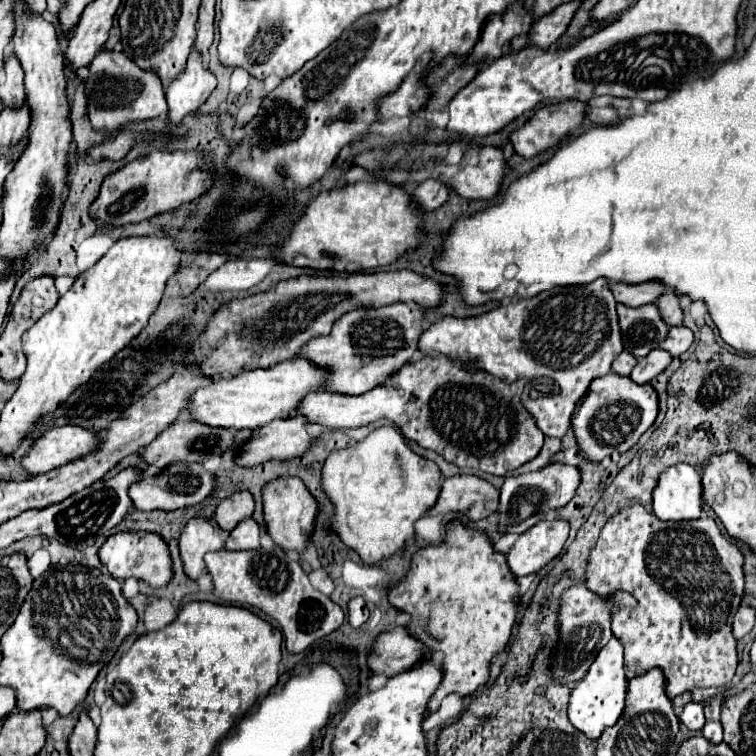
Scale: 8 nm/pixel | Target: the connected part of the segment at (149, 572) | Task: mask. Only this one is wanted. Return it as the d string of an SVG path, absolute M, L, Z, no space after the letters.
M115 533L99 549L99 561L115 579L141 579L151 587L165 587L171 581L171 557L165 541L153 533Z

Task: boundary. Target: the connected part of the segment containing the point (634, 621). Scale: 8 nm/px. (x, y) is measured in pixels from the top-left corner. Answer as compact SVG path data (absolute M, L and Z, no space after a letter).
M643 505L619 509L601 529L601 535L587 559L585 585L599 597L625 591L637 599L635 607L611 605L611 631L625 649L625 677L633 679L659 667L665 675L669 699L697 687L721 687L729 683L737 669L737 641L731 635L733 615L743 597L743 553L731 543L711 517L693 521L659 521Z

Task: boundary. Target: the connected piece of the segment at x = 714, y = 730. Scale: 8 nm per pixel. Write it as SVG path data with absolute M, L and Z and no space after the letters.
M707 721L705 727L701 729L701 733L711 743L721 743L723 741L723 727L721 727L719 721Z

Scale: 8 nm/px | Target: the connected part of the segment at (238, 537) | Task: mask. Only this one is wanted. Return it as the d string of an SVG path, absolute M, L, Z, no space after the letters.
M245 519L229 533L229 539L225 541L223 549L243 551L245 549L243 545L257 545L259 547L259 533L261 533L259 525L253 519Z

